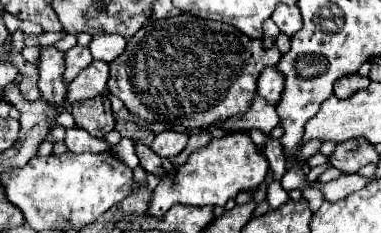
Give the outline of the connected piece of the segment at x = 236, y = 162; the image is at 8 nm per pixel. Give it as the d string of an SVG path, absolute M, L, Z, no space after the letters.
M233 133L233 135L225 135L221 139L213 139L207 147L193 151L193 155L189 155L187 163L183 163L181 167L175 167L173 177L167 177L167 175L161 177L159 185L155 187L155 191L151 195L147 213L153 217L161 217L177 203L201 205L201 207L203 205L225 207L225 203L229 199L233 199L237 193L241 193L241 191L253 193L257 189L257 185L263 183L263 179L269 171L267 167L269 167L269 163L265 159L265 155L257 153L257 147L247 133Z

